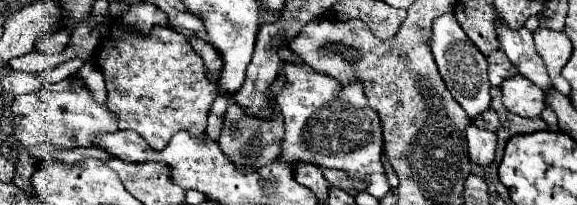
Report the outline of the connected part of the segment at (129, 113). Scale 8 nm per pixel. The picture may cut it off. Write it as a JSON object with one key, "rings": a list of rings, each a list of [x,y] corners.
{"rings":[[[117,20],[97,24],[101,34],[95,50],[95,68],[105,76],[107,84],[107,108],[119,120],[119,130],[135,130],[153,150],[163,150],[175,132],[185,130],[191,136],[201,136],[207,128],[207,116],[217,96],[217,84],[207,80],[207,68],[203,68],[201,56],[191,48],[189,40],[169,26],[153,26],[149,34],[135,34]]]}

